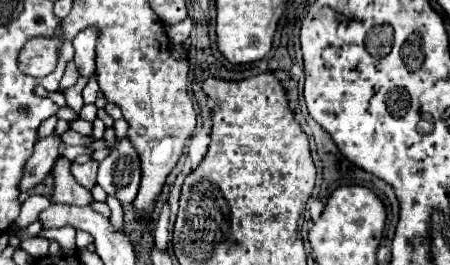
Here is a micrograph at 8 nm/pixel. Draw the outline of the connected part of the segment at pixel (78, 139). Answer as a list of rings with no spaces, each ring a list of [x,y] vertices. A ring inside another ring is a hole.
[[[66,130],[62,134],[62,142],[66,146],[92,146],[94,144],[94,138],[92,136],[84,136],[84,134],[78,134],[74,130]]]

